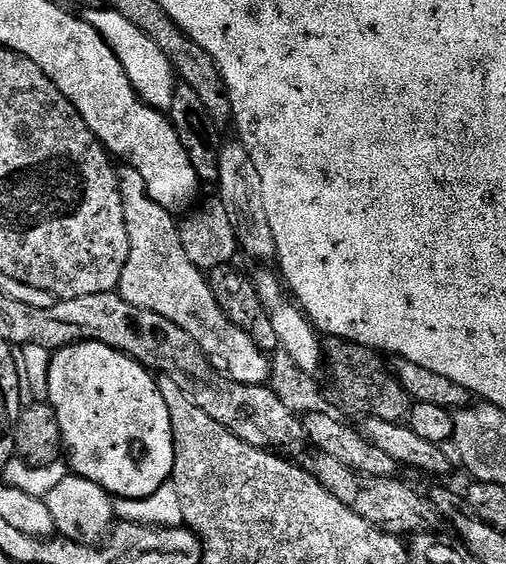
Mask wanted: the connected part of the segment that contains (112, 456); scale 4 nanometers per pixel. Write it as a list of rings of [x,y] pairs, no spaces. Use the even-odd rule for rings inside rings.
[[[85,340],[51,355],[48,394],[49,407],[53,408],[60,426],[64,456],[73,475],[96,482],[96,486],[119,500],[146,499],[173,477],[172,418],[168,418],[168,406],[164,406],[164,394],[160,394],[157,379],[143,364],[137,364],[112,346]]]

